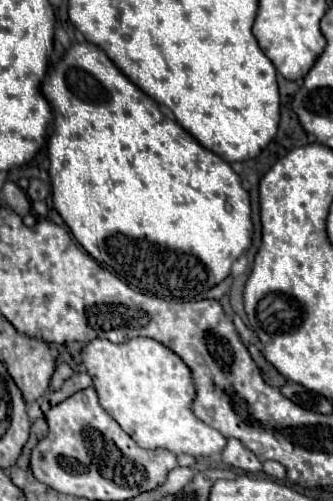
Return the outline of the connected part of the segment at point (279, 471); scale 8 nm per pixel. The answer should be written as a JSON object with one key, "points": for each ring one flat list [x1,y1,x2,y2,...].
{"points":[[265,461,265,463,263,463,263,471,265,471,269,477,273,477,273,479,283,479,283,477,285,477,285,469,283,469,279,463,275,463,275,461]]}

